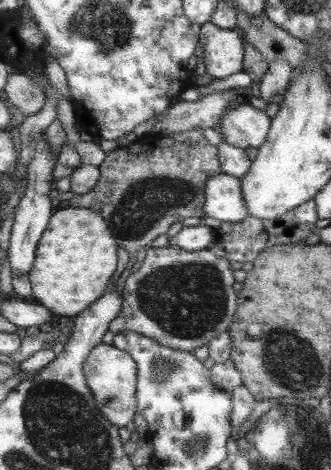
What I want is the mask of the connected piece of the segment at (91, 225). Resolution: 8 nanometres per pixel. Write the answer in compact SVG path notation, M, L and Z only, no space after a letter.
M64 207L63 209L58 209L54 213L54 216L51 218L49 228L46 231L46 234L43 234L44 238L40 241L40 246L38 247L38 258L34 261L34 266L32 270L30 270L29 275L32 280L32 286L34 286L34 296L38 298L38 300L33 300L35 302L40 302L42 306L49 308L55 314L60 316L74 316L80 314L83 310L89 308L92 302L96 302L100 296L104 296L104 292L106 292L106 288L108 288L108 282L112 280L112 276L116 274L116 270L118 270L118 247L120 246L118 239L114 236L113 229L108 226L109 222L106 222L104 218L102 218L101 214L96 214L93 210L88 208L74 208L74 207Z

